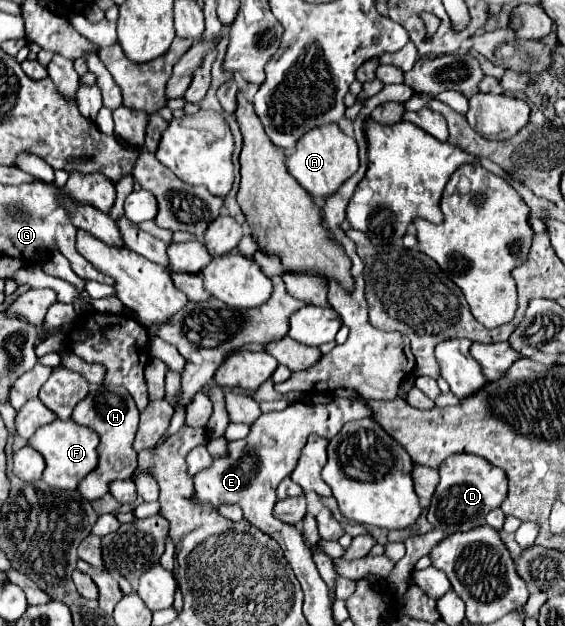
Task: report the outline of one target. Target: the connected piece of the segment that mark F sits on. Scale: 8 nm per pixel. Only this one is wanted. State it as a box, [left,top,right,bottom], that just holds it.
[29,420,99,490]

